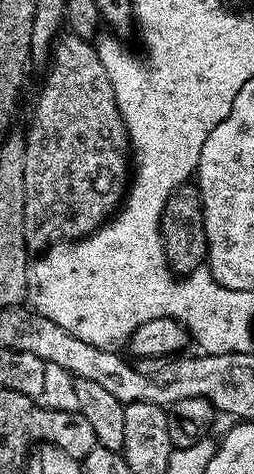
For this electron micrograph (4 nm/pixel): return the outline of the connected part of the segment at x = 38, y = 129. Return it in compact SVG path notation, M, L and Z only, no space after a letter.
M67 32L55 42L46 67L47 79L25 131L25 228L28 247L39 252L64 240L86 238L118 211L129 185L129 143L123 117L113 96L109 72L88 39Z

